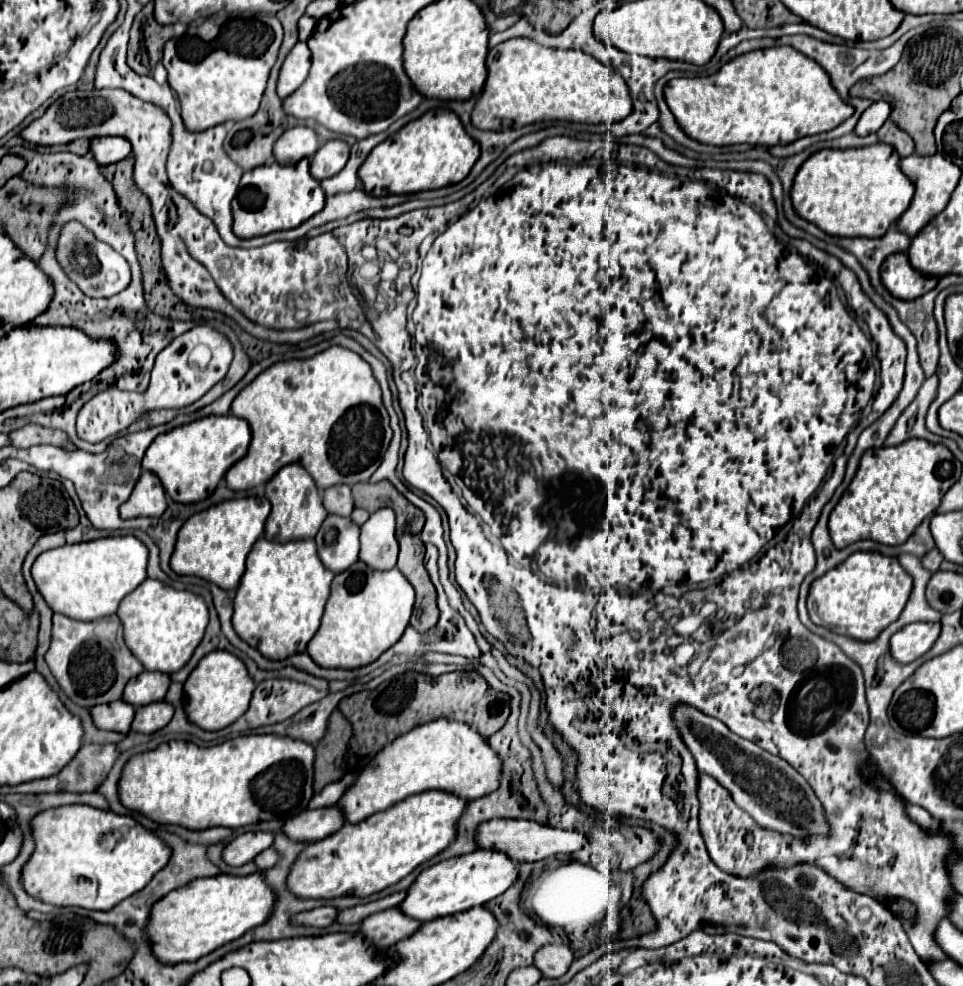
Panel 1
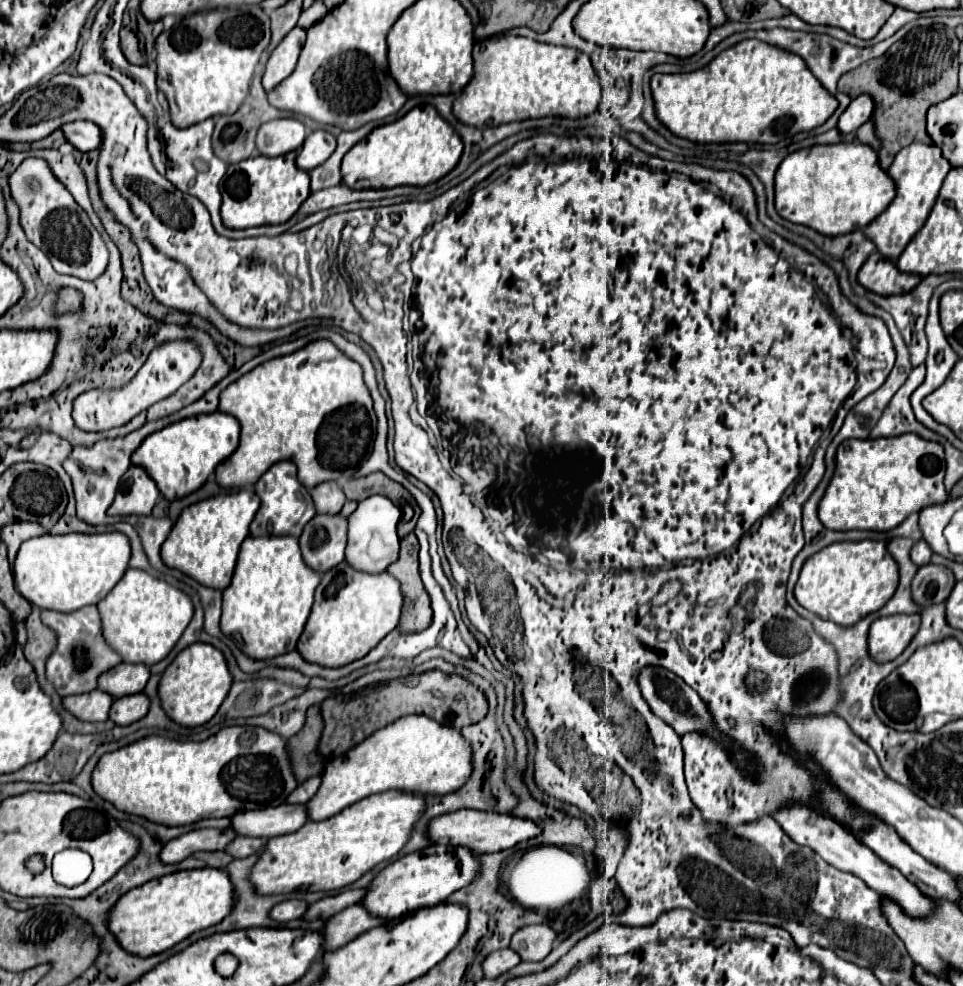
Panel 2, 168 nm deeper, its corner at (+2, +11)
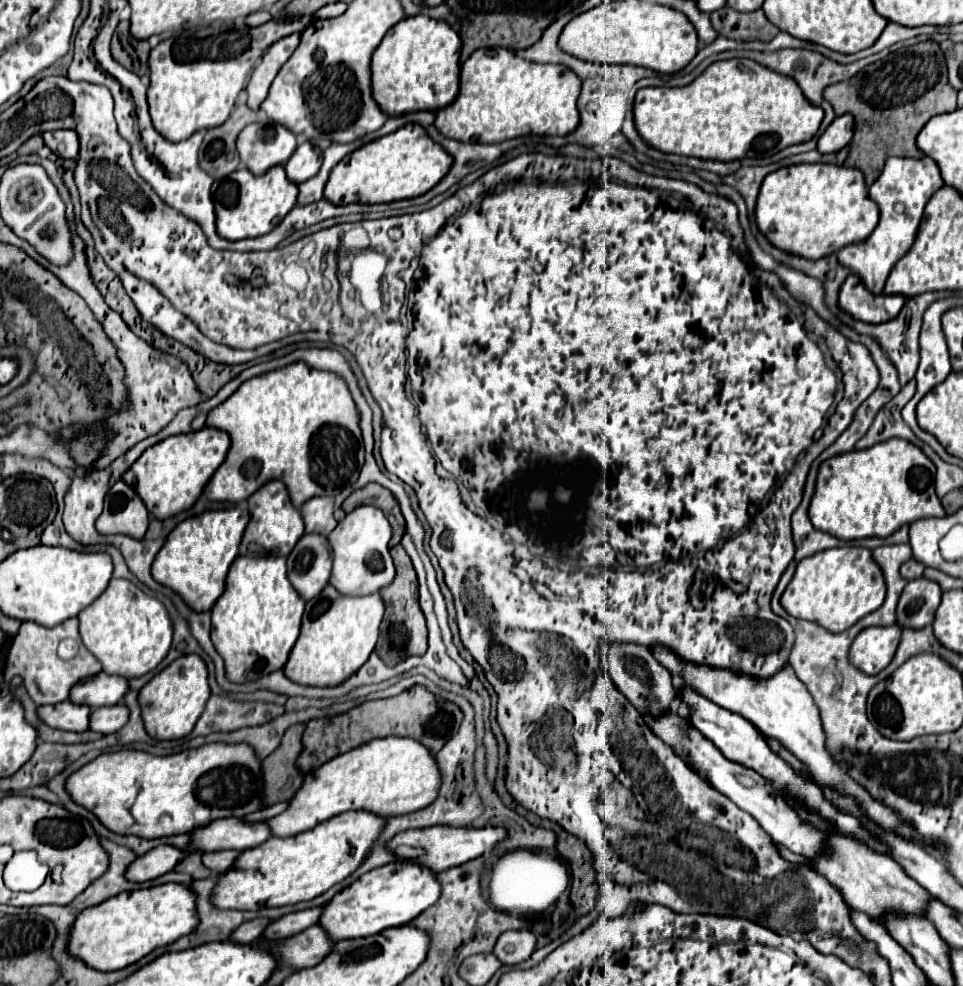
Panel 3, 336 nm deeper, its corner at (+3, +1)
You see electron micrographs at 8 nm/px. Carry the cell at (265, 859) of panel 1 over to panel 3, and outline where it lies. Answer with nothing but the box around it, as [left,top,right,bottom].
[203,851,241,873]

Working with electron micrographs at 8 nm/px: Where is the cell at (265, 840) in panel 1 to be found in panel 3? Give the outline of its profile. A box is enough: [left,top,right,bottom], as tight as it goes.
[127,845,185,883]

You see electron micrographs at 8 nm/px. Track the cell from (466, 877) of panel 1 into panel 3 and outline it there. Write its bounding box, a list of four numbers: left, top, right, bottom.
[321,859,441,939]

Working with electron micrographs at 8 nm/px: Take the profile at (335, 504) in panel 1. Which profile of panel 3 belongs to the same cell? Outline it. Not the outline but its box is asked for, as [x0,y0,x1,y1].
[303,497,337,535]

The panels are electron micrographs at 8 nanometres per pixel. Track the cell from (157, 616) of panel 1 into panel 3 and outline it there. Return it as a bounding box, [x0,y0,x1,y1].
[79,579,173,679]

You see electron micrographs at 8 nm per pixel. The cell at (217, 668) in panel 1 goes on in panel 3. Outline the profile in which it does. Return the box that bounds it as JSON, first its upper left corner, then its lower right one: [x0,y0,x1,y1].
[139,655,211,739]

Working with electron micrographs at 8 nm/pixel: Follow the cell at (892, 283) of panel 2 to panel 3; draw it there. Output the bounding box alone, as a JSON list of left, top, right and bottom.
[839,273,905,323]

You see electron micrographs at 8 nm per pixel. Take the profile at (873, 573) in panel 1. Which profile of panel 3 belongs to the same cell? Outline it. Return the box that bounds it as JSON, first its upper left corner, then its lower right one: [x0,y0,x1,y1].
[781,547,887,633]

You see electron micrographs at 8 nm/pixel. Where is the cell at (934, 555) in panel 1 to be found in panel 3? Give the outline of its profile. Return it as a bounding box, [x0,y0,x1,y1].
[901,559,925,581]

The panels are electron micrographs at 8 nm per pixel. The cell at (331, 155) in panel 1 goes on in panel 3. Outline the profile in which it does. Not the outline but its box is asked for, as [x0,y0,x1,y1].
[285,141,321,185]

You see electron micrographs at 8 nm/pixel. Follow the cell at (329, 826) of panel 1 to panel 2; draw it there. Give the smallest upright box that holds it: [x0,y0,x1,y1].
[230,805,306,839]

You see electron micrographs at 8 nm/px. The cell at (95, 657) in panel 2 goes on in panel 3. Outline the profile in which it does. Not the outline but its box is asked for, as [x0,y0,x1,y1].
[5,619,103,705]

